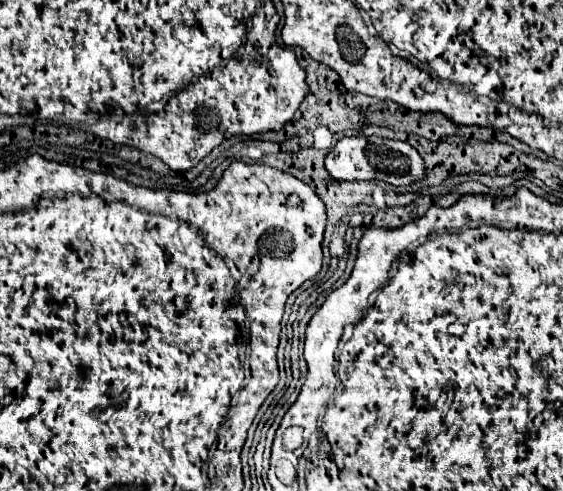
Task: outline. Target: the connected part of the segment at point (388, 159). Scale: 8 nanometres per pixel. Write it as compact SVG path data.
M346 136L338 140L328 152L324 166L336 180L382 180L390 186L404 186L424 176L424 162L408 142L380 136Z

